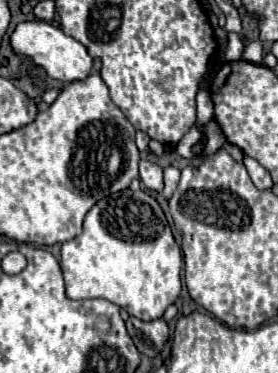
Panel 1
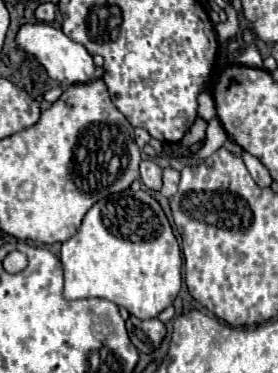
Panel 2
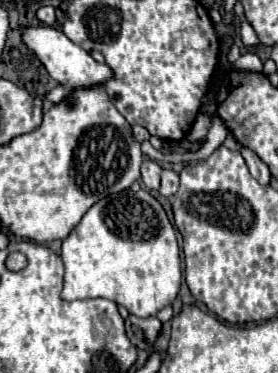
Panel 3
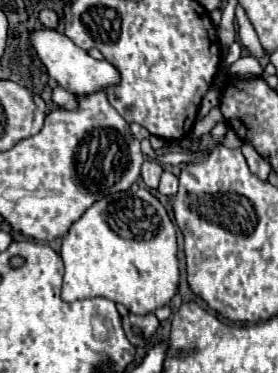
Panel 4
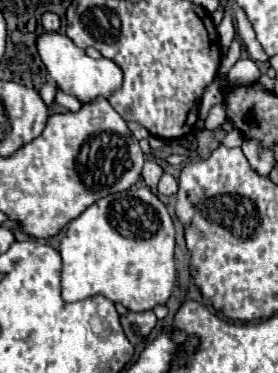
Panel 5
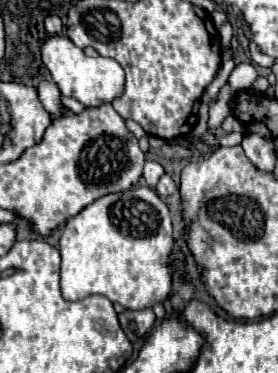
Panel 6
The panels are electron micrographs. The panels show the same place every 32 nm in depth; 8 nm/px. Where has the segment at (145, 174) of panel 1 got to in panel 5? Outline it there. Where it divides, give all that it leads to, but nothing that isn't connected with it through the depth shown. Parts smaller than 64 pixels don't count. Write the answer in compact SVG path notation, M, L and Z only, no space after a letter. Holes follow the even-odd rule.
M146 160L146 162L144 162L144 168L142 168L142 178L144 178L146 186L148 186L148 188L156 188L162 172L164 172L164 170L162 170L162 166L160 166L158 162Z

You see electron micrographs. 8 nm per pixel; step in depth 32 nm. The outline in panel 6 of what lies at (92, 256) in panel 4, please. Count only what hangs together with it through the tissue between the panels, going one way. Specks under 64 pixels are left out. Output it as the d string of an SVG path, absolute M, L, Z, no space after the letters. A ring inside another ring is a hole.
M140 186L134 190L102 196L100 200L88 204L64 226L64 234L60 238L62 298L74 302L92 294L102 294L110 302L118 302L128 310L146 310L154 304L162 304L172 294L172 250L174 228L170 212L152 188Z

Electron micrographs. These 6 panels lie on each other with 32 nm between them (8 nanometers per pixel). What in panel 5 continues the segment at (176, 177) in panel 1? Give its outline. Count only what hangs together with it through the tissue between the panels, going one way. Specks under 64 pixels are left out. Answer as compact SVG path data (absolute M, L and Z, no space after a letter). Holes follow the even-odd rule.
M162 174L162 178L160 178L160 184L158 184L158 192L160 194L166 194L166 196L172 196L172 194L176 194L176 190L178 190L178 182L176 182L176 178L172 176L172 174Z

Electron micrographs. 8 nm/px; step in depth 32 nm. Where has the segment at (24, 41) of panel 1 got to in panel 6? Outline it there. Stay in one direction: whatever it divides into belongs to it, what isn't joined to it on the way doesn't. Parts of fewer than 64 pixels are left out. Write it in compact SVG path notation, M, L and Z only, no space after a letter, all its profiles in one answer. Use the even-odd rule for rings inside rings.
M46 36L40 46L42 62L50 70L54 82L58 84L64 96L72 96L84 106L96 106L102 102L112 102L124 90L124 70L112 58L88 58L82 48L74 46L68 36Z

